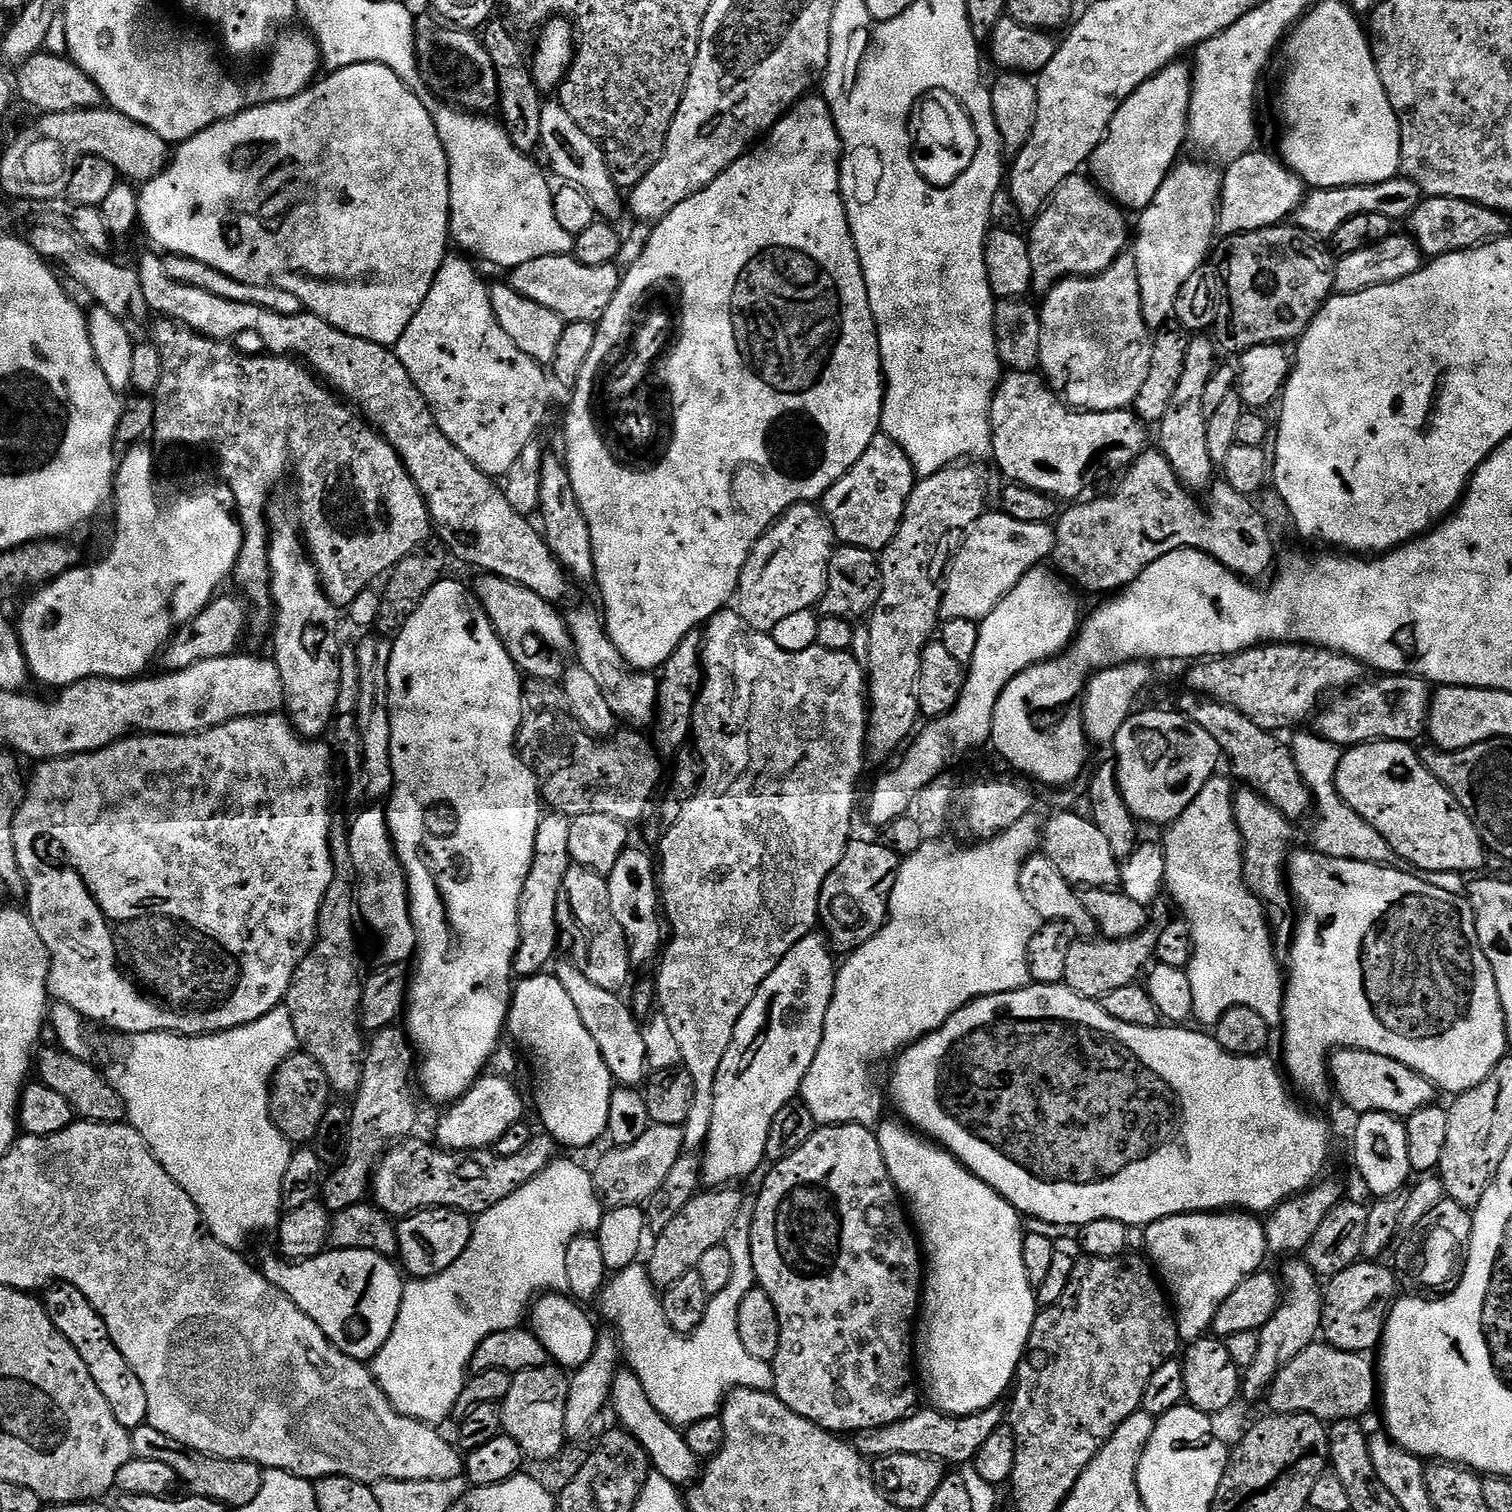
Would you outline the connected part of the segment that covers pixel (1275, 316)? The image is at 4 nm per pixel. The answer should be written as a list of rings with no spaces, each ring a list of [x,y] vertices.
[[[1288,222],[1276,224],[1272,228],[1243,232],[1237,236],[1224,236],[1215,249],[1214,260],[1224,286],[1214,340],[1223,351],[1225,348],[1228,352],[1241,354],[1263,344],[1283,345],[1286,340],[1299,341],[1312,325],[1312,319],[1320,313],[1321,306],[1334,292],[1336,260],[1333,253],[1321,241],[1306,234],[1306,230]]]

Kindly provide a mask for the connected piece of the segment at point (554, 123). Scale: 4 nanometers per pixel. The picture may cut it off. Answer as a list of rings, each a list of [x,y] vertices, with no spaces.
[[[552,98],[543,105],[542,108],[542,130],[539,147],[548,155],[548,160],[552,163],[552,168],[561,177],[563,183],[573,184],[590,202],[594,202],[594,210],[597,217],[609,222],[619,221],[619,216],[626,212],[626,200],[622,195],[622,189],[610,178],[610,170],[598,142],[566,114],[566,110],[561,106],[559,99]]]

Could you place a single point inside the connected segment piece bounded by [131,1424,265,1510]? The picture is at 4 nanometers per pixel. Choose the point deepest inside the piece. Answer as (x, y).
(235, 1483)

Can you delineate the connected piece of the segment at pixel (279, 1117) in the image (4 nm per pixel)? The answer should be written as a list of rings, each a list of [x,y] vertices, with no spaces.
[[[297,1050],[288,1056],[282,1066],[276,1068],[272,1076],[272,1086],[268,1098],[272,1120],[289,1144],[308,1146],[318,1134],[318,1126],[322,1126],[322,1114],[330,1107],[330,1089],[326,1074],[322,1074],[322,1066],[314,1062],[303,1050]]]

